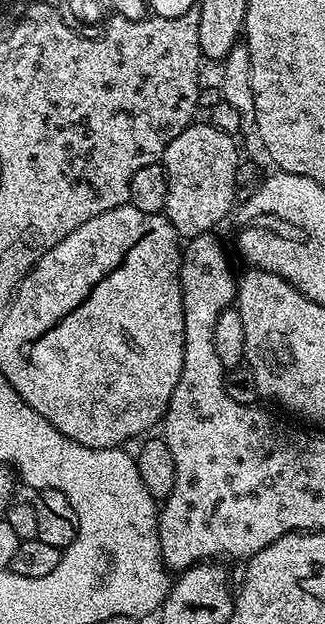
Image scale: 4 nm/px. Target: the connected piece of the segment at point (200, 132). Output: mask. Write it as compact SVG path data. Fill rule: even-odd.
M196 121L185 131L178 133L178 137L174 137L174 141L170 141L170 145L166 145L162 162L168 178L168 192L162 214L170 221L170 225L176 230L177 235L185 240L193 239L196 235L215 232L217 230L215 227L228 214L228 218L233 214L234 204L237 202L236 170L242 162L242 155L236 152L236 142L237 140L233 136L222 133L222 129L213 127L211 123Z

